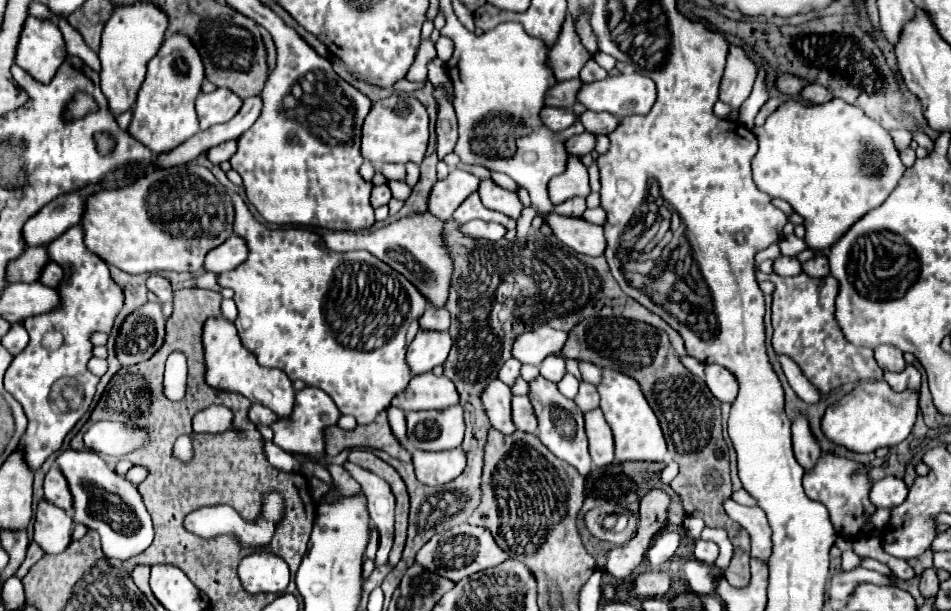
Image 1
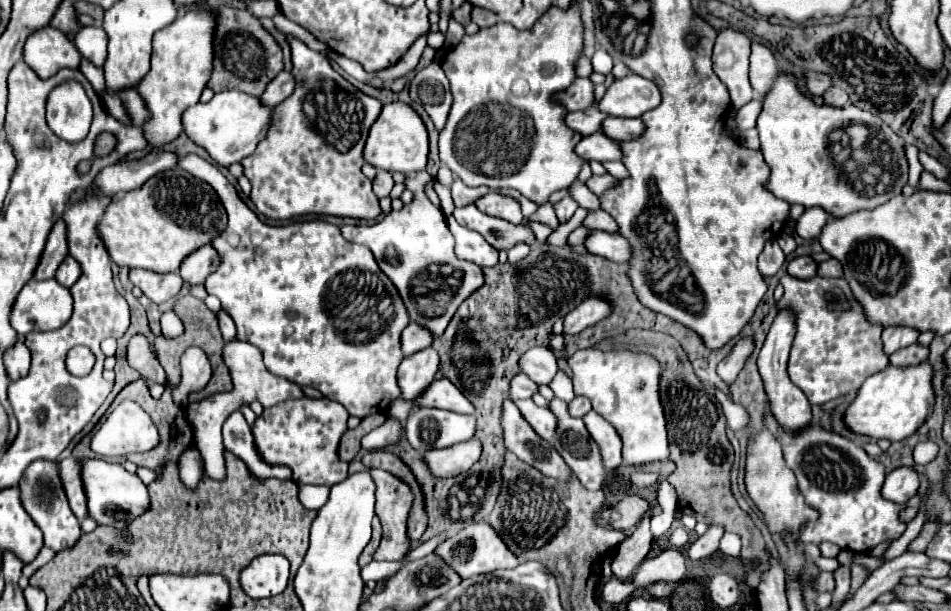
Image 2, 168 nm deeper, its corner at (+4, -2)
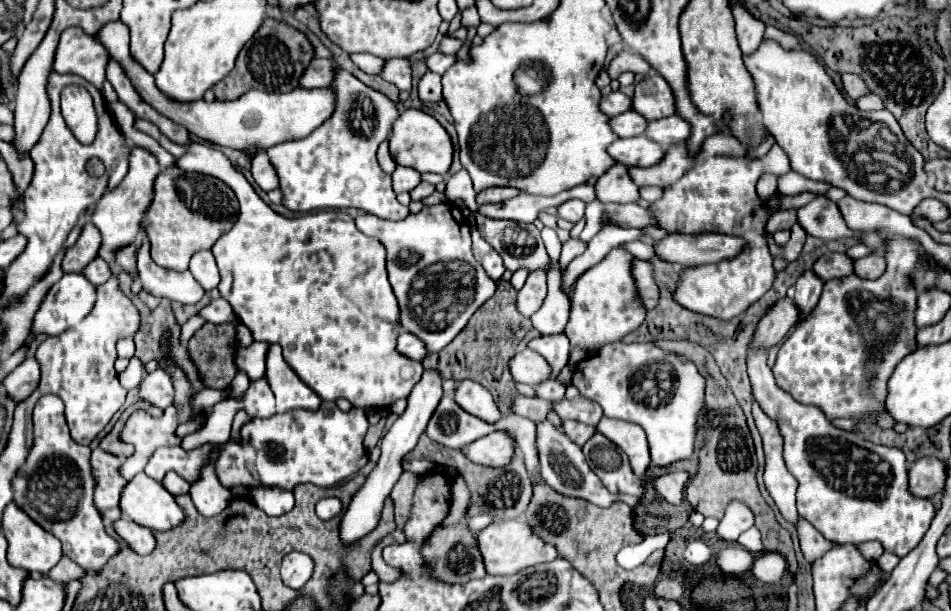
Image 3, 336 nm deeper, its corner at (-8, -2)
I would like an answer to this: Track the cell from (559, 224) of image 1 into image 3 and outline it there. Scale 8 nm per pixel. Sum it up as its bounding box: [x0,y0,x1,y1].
[654,234,744,266]

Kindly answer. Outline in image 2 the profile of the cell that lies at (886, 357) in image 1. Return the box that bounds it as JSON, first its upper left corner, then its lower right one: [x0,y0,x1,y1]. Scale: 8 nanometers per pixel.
[882,326,920,354]

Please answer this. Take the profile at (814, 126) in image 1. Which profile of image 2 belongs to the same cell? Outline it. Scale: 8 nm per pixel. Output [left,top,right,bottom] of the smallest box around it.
[756,72,908,218]

